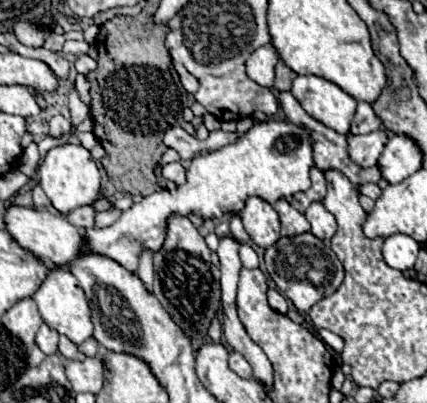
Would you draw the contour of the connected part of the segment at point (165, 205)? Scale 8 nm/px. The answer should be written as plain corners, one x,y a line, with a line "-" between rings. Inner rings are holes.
286,120
254,122
254,126
238,138
238,142
216,152
198,154
186,170
186,184
176,186
174,190
164,188
144,196
130,210
122,212
120,220
108,228
86,228
82,254
100,254
112,258
126,270
136,272
138,258
144,248
152,252
158,252
162,248
168,218
172,214
186,218
190,214
196,214
202,220
220,220
224,216
238,214
250,196
258,196
268,204
274,204
280,198
308,190
308,170
312,166
312,142
306,128
294,126

